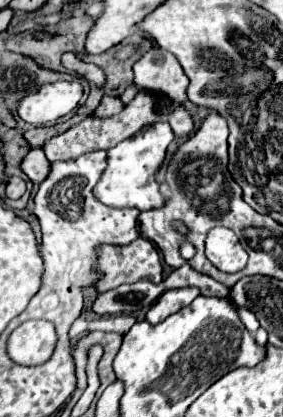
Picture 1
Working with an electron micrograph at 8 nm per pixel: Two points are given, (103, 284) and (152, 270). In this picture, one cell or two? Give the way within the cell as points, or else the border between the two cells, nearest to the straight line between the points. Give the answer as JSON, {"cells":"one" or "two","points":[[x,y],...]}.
{"cells":"one","points":[[116,282]]}

